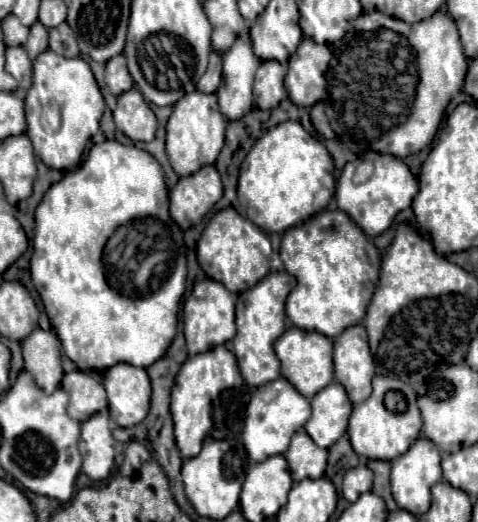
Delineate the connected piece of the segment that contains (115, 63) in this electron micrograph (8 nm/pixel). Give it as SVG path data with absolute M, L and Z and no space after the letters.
M115 55L113 59L107 61L105 83L107 83L107 89L113 95L121 95L123 91L129 91L133 87L133 79L131 79L131 75L127 71L123 55Z

